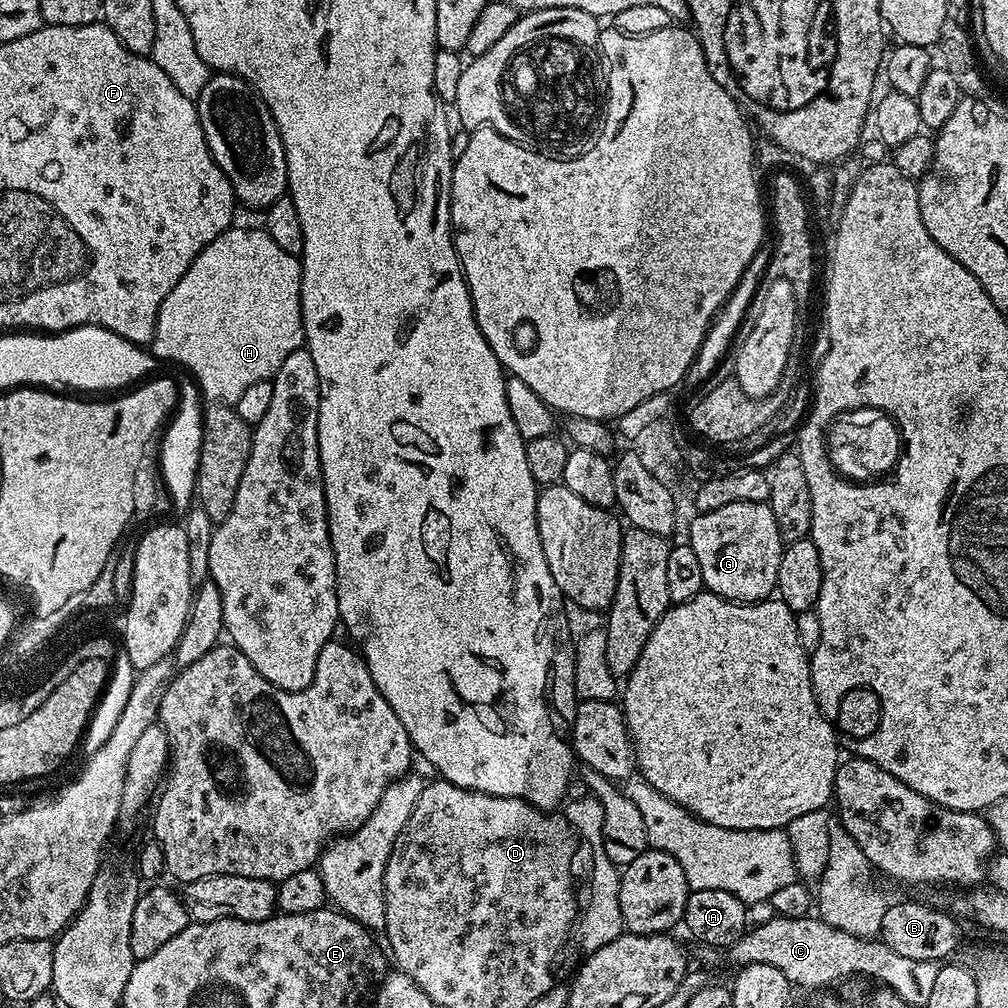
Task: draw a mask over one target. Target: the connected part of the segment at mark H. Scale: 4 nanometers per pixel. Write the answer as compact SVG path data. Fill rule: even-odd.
M263 227L227 228L202 250L202 254L198 254L198 258L194 258L194 262L190 262L178 286L166 294L158 310L150 351L157 361L173 360L189 368L191 379L196 381L205 401L235 406L254 382L271 380L278 366L286 362L286 357L304 347L301 290L300 256L286 254Z

